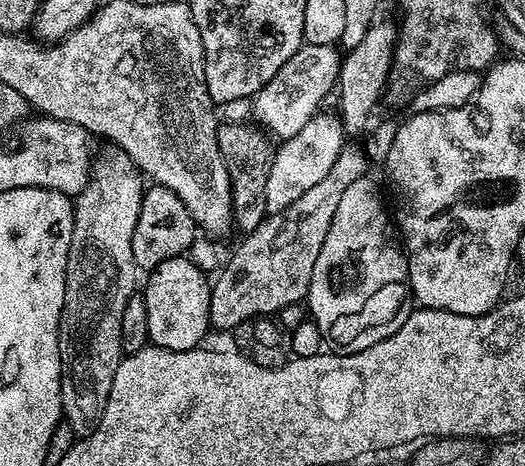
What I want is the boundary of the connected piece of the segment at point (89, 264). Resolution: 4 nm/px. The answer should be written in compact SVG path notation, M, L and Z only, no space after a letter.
M105 146L93 161L87 186L73 200L73 229L65 271L65 301L61 307L57 333L61 355L61 410L64 419L77 434L88 434L97 427L111 394L111 382L115 382L115 370L123 359L119 322L123 322L123 310L139 288L139 269L131 254L131 238L135 234L135 222L139 222L139 210L145 197L146 185L141 184L141 180L142 173L122 148Z

